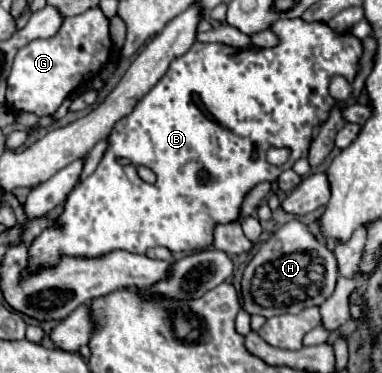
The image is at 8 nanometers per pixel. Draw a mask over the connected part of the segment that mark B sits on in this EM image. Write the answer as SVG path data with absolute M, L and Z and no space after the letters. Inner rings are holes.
M282 18L276 20L274 24L270 24L270 30L278 36L278 44L272 48L234 48L234 46L226 46L226 44L202 44L202 42L194 42L192 48L174 58L166 70L166 74L156 82L156 86L134 106L134 110L120 118L114 128L110 130L106 142L108 148L98 164L98 168L94 170L92 176L88 176L86 180L82 180L78 186L74 186L74 190L68 194L66 202L64 202L64 210L62 214L54 220L54 226L42 230L42 234L38 234L30 248L28 248L28 268L26 272L36 272L42 268L52 268L60 262L62 256L74 256L74 258L98 258L104 256L112 250L128 250L128 252L136 252L136 254L144 254L148 248L154 246L166 246L172 252L198 252L198 250L206 250L212 246L214 240L214 226L218 224L228 224L238 220L240 214L240 206L244 196L260 182L274 182L284 170L292 168L294 162L298 158L306 158L308 156L308 148L312 142L312 130L314 126L320 126L328 120L332 106L336 104L336 100L330 96L328 86L330 80L334 76L344 76L348 82L354 82L354 76L360 68L360 56L362 56L362 42L352 34L352 30L346 30L344 34L334 32L326 22L306 22L302 18ZM268 148L290 148L292 154L288 158L286 164L282 166L272 166L266 160L266 152ZM118 158L126 158L128 164L122 166L116 160ZM138 166L146 166L156 174L156 182L154 184L146 184L140 176L138 176Z

